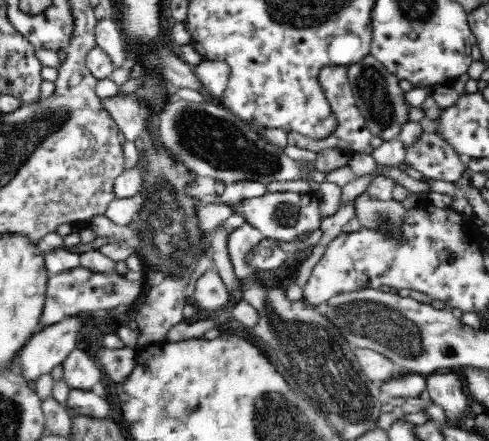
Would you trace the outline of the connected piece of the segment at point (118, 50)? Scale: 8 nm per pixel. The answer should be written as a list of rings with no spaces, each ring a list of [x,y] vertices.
[[[110,18],[100,20],[96,25],[96,42],[98,42],[98,46],[108,54],[115,69],[128,66],[128,52],[126,52],[126,48],[124,48],[124,40],[118,25]]]

